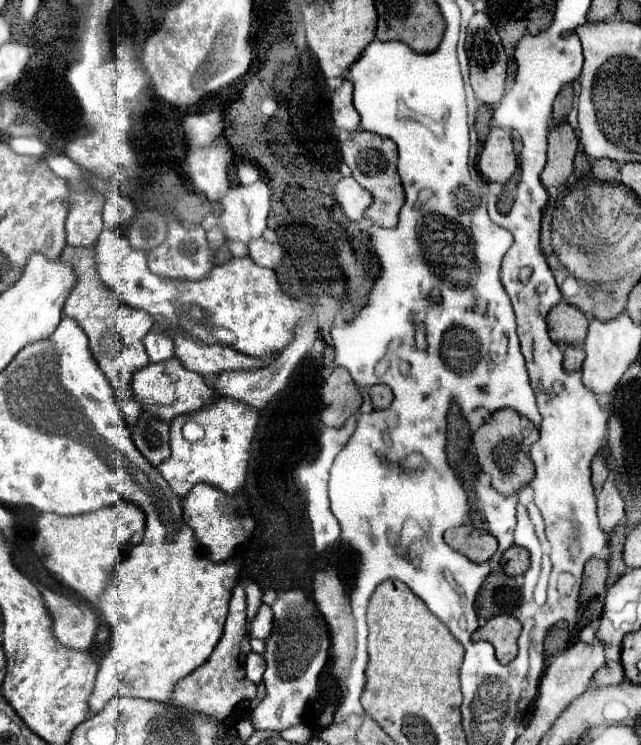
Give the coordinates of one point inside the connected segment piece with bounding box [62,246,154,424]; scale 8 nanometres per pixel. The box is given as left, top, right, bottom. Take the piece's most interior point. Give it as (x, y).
(115, 331)

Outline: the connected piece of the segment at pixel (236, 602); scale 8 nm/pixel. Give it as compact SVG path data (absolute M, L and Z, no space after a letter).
M244 578L236 584L232 600L230 600L230 612L226 618L226 628L224 634L218 642L218 646L214 648L212 656L194 672L190 672L188 676L184 676L184 680L180 680L174 688L172 700L174 704L180 704L184 708L188 708L190 712L198 712L204 716L210 716L214 720L224 720L232 708L244 700L244 698L256 698L256 684L250 682L244 674L244 662L248 652L252 652L250 648L250 638L246 632L246 590L244 590L246 582Z

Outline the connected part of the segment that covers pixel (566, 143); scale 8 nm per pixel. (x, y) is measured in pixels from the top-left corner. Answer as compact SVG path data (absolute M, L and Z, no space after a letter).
M560 122L548 132L548 162L542 170L542 184L546 188L560 188L572 176L578 138L568 122Z

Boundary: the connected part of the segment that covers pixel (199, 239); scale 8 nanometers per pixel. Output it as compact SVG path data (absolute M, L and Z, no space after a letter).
M178 220L168 224L168 236L164 244L156 246L148 252L148 266L152 272L164 278L176 278L176 280L202 280L210 268L216 264L216 250L210 246L206 232L202 226L186 228Z

